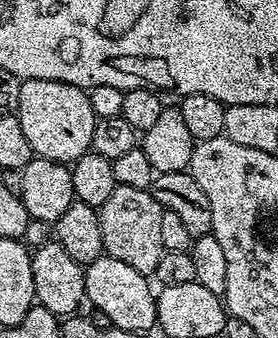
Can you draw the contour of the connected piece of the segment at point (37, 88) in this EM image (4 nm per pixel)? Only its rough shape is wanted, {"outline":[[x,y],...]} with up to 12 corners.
{"outline":[[22,80],[16,115],[35,156],[69,165],[90,151],[89,95]]}

